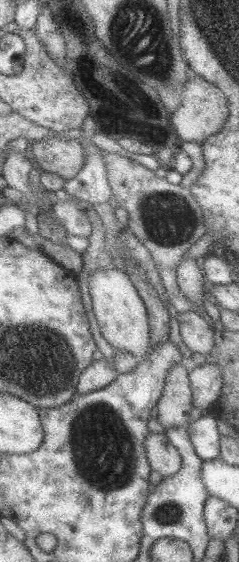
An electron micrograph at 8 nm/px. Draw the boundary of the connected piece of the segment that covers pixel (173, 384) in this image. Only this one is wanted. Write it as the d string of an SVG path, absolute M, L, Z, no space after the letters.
M180 362L174 363L167 374L163 393L156 405L159 423L165 430L171 425L187 425L189 413L194 408L189 373Z

